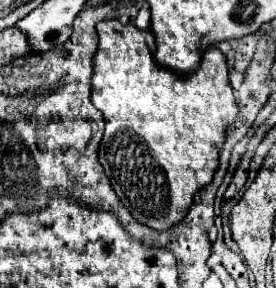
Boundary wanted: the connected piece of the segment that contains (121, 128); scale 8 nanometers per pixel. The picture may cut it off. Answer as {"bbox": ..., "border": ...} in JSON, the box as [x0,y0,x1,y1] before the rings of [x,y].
{"bbox":[91,19,239,231],"border":[[[119,19],[101,21],[97,25],[99,49],[95,53],[95,73],[91,77],[91,101],[105,117],[105,135],[99,147],[99,163],[117,193],[119,201],[131,211],[131,215],[155,229],[167,231],[181,219],[195,203],[195,193],[211,185],[219,169],[219,149],[227,137],[227,127],[235,123],[239,107],[229,83],[229,67],[225,55],[217,47],[209,47],[203,53],[199,71],[191,75],[173,73],[163,69],[151,53],[153,33],[141,31],[133,23],[121,23]]]}

